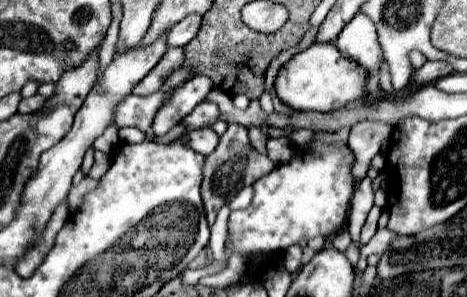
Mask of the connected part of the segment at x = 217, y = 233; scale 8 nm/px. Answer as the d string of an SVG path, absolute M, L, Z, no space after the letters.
M224 206L220 208L218 216L216 216L216 222L214 226L210 228L210 250L214 254L214 262L216 264L224 264L226 262L226 254L224 254L224 244L226 244L226 236L228 236L228 228L226 228L226 220L228 220L228 214L230 214L230 208Z

